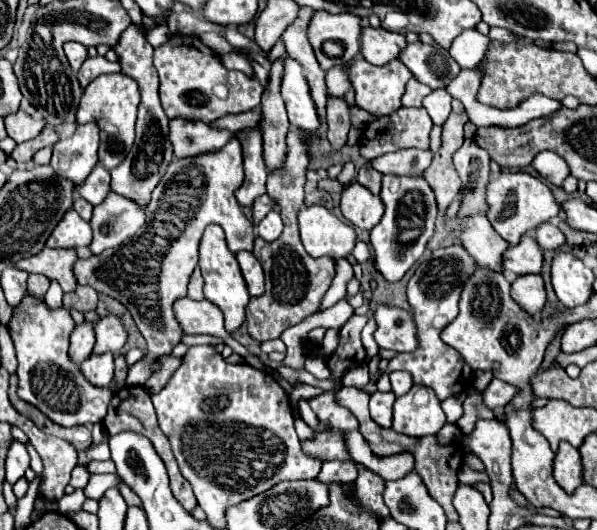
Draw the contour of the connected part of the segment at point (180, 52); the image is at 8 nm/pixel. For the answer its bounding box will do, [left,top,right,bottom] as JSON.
[154,34,262,122]

